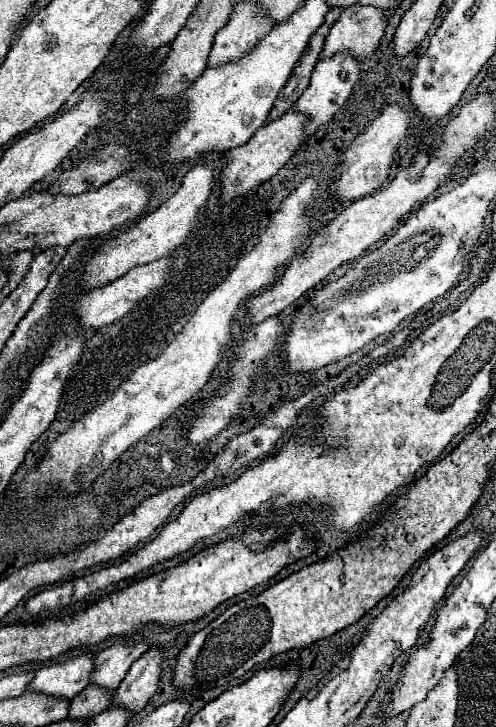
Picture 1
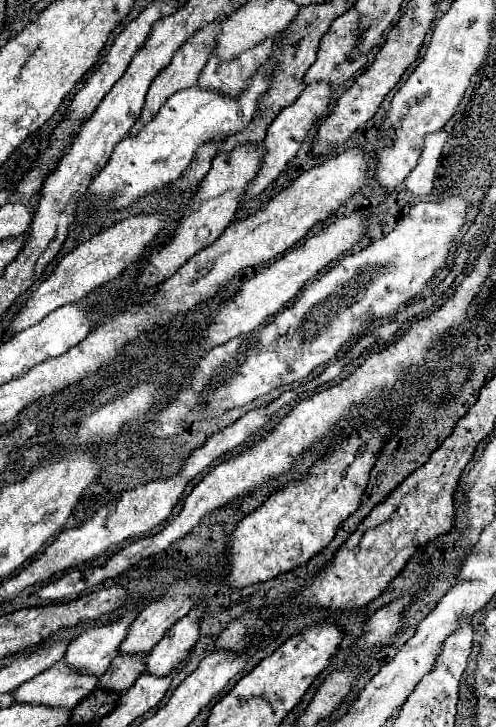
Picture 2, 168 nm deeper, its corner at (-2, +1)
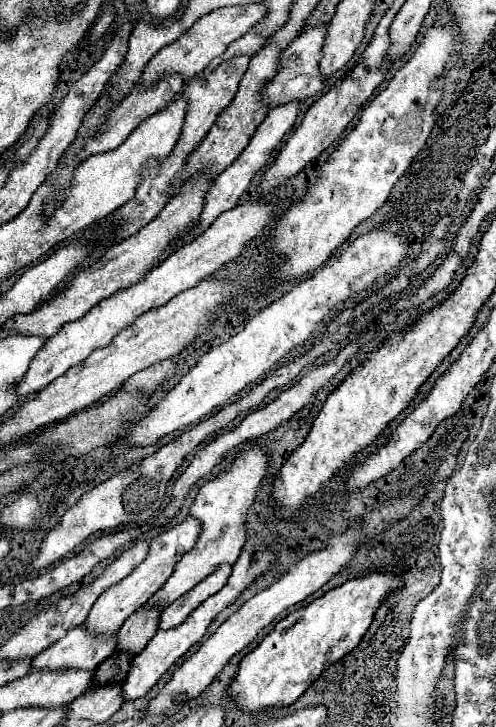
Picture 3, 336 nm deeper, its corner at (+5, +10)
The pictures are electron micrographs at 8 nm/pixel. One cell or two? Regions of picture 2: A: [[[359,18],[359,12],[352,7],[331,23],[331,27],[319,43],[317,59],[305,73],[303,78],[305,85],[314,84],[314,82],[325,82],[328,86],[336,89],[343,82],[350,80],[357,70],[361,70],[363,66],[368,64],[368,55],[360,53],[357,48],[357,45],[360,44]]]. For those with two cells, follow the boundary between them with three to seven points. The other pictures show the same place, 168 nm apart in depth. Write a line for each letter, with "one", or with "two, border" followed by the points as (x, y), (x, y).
A: one

